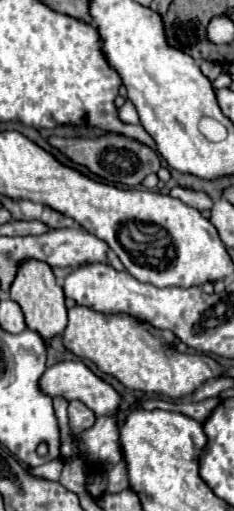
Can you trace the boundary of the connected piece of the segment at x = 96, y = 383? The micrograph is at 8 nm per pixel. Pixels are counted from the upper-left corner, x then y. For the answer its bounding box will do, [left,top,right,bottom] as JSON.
[41,361,129,491]

